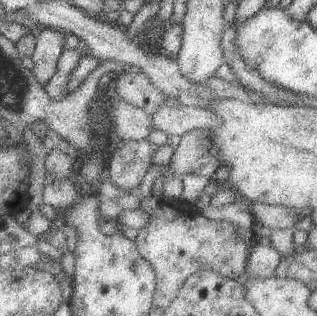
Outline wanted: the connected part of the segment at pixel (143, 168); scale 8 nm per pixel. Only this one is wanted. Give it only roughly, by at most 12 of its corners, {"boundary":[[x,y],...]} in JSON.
{"boundary":[[123,141],[109,177],[125,194],[144,183],[160,145]]}

